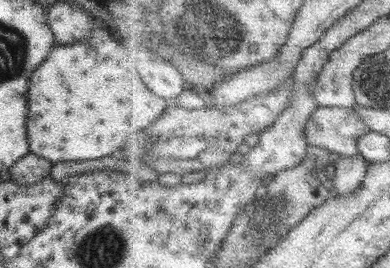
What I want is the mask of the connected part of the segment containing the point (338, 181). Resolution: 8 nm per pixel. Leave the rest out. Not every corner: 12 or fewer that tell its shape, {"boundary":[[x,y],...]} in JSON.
{"boundary":[[361,154],[340,156],[331,187],[339,196],[355,193],[368,176]]}

